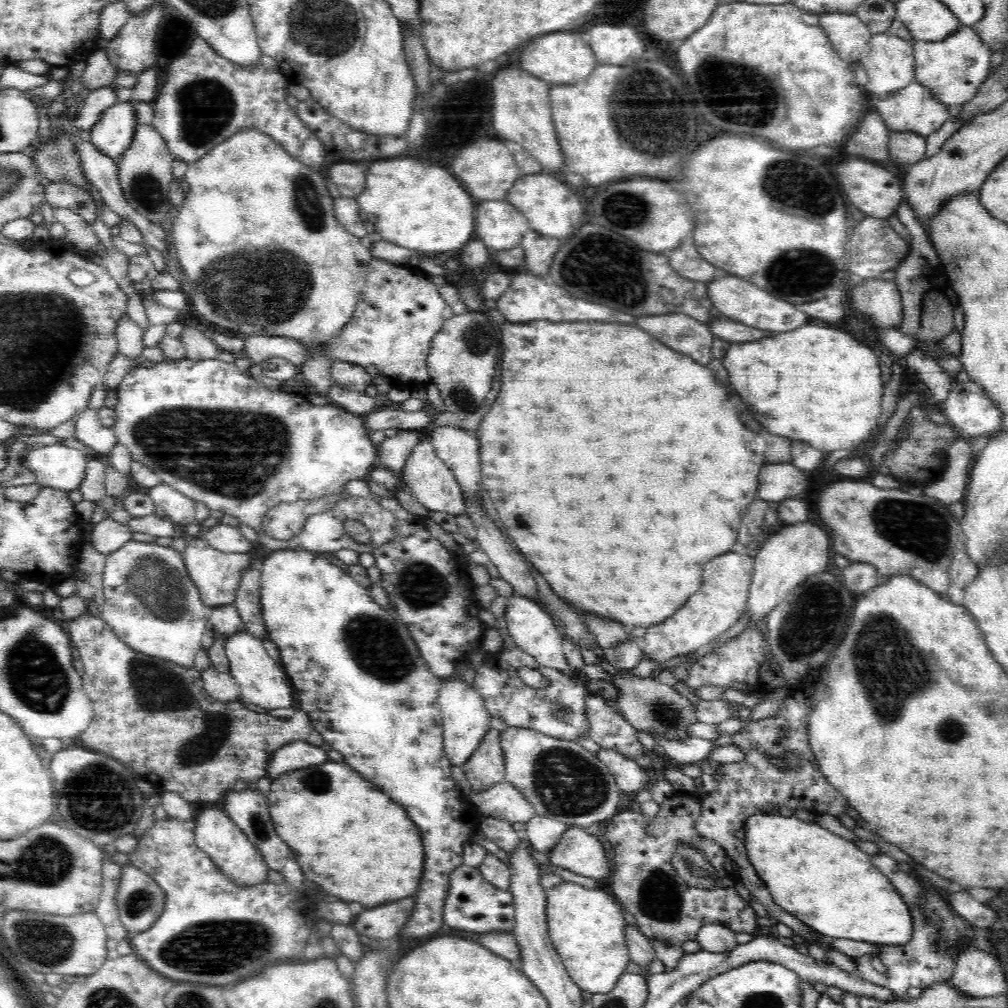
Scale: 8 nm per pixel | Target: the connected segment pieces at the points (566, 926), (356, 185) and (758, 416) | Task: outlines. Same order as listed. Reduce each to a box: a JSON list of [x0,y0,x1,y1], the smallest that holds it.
[[547,882,631,995],[328,161,366,199],[724,324,886,454]]

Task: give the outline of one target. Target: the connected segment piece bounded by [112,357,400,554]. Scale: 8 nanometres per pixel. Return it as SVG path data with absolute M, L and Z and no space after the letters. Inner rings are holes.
M185 357L184 359L178 359L177 361L160 362L155 363L152 367L133 366L130 372L125 374L124 379L117 387L118 403L114 408L116 412L116 423L112 426L114 433L116 434L119 444L126 446L130 451L132 461L140 462L140 464L148 467L148 469L154 471L162 483L173 486L176 490L179 490L184 496L188 496L193 501L203 502L212 511L220 510L224 514L230 514L230 516L236 516L239 522L254 529L258 536L266 536L266 548L270 551L274 550L286 550L291 548L296 550L311 550L317 553L335 553L337 550L354 550L354 552L371 553L375 548L391 542L398 534L400 534L399 520L385 508L379 502L364 497L344 496L340 500L334 500L335 494L344 492L344 486L348 480L367 479L371 470L373 469L374 461L376 460L377 447L370 440L370 433L365 426L364 417L348 413L344 409L337 407L333 404L326 406L316 406L311 404L306 399L305 394L290 394L284 390L272 391L268 389L264 384L254 380L253 377L247 372L244 372L234 363L226 363L219 359L192 359ZM326 496L329 499L329 511L324 513L312 514L307 518L306 524L297 536L294 536L290 541L288 540L276 540L268 535L265 535L264 528L262 526L262 520L264 516L270 510L274 508L276 504L280 502L296 502L296 500L314 500L314 498L322 498ZM346 520L356 520L356 522L362 522L364 526L372 534L372 538L368 544L359 544L356 540L352 540L348 530L344 528L344 522Z

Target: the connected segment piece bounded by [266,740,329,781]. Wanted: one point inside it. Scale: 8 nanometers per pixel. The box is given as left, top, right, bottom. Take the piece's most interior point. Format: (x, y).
(295, 755)

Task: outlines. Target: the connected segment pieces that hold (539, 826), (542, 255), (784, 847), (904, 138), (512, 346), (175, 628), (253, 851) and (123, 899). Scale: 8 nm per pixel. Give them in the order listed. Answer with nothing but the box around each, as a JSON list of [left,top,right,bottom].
[[525,814,569,853],[521,231,560,277],[742,813,912,945],[888,132,929,168],[477,320,768,628],[99,540,209,668],[195,807,269,886],[117,864,167,935]]

